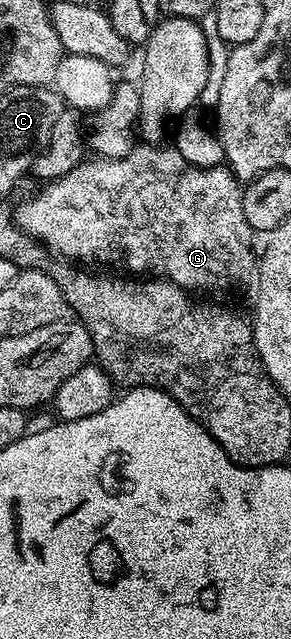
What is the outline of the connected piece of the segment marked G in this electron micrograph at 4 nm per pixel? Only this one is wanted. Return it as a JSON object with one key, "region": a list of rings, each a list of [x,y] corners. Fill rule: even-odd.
{"region":[[[145,142],[139,143],[134,149],[129,152],[124,158],[120,158],[119,160],[104,160],[101,158],[86,158],[83,159],[81,164],[76,166],[76,170],[72,170],[68,174],[64,174],[64,178],[60,178],[59,180],[51,180],[45,186],[39,187],[42,188],[38,193],[35,194],[31,200],[26,200],[22,205],[18,208],[18,216],[16,212],[16,223],[19,228],[22,228],[27,232],[29,236],[32,238],[36,238],[39,240],[43,246],[47,248],[49,252],[53,252],[55,256],[61,256],[63,260],[69,260],[71,262],[77,262],[82,266],[98,266],[94,264],[111,264],[114,268],[123,268],[123,273],[126,274],[145,274],[150,278],[165,278],[171,280],[176,286],[180,286],[184,291],[189,292],[191,294],[202,294],[198,292],[222,292],[225,288],[230,288],[233,284],[238,284],[242,279],[246,276],[246,271],[251,271],[252,265],[256,260],[256,248],[254,252],[254,239],[256,239],[256,233],[254,229],[248,226],[248,218],[244,218],[244,202],[242,201],[242,189],[243,185],[235,178],[234,173],[230,171],[229,168],[225,166],[219,166],[216,168],[197,168],[196,166],[192,166],[188,163],[183,156],[181,156],[178,152],[177,147],[170,146],[170,148],[166,148],[167,146],[155,146],[152,144],[148,144]]]}

